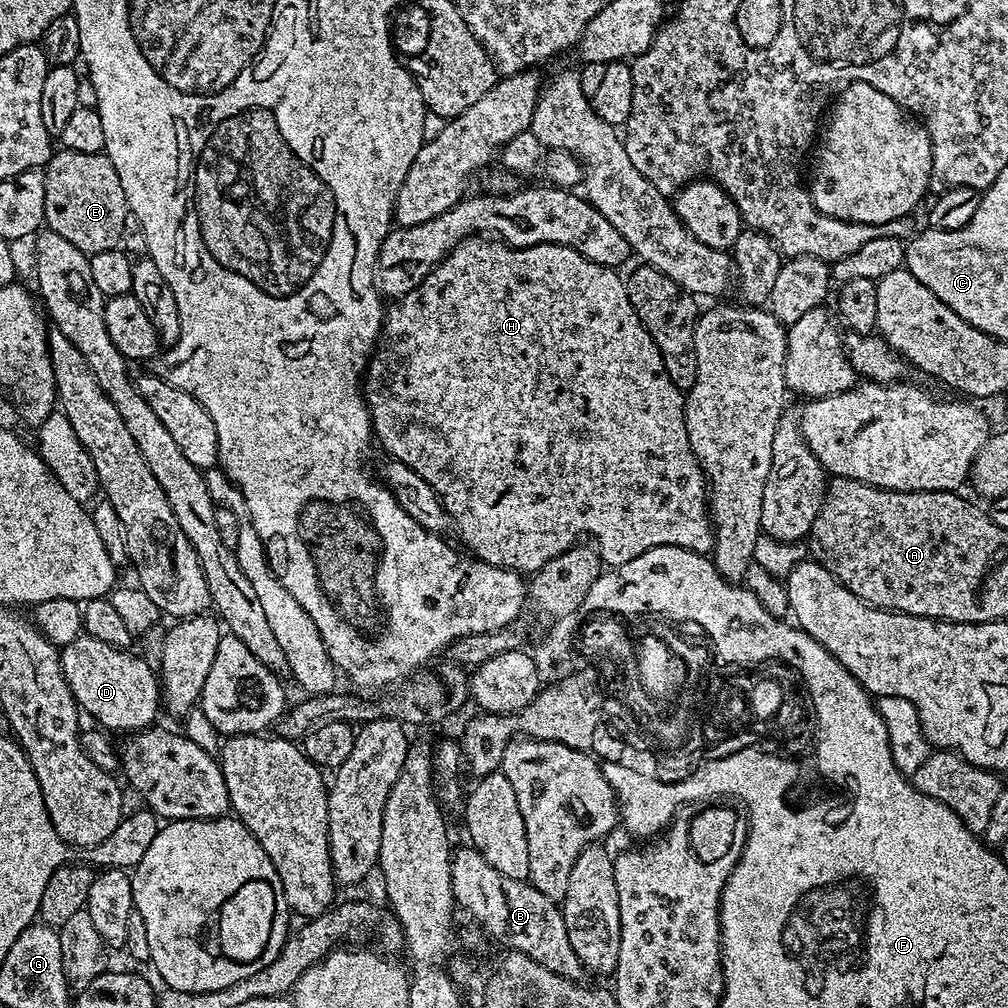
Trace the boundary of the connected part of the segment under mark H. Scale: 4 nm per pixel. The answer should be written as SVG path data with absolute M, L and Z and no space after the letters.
M477 234L469 236L460 244L455 244L451 252L432 269L432 273L419 286L410 290L410 294L399 297L393 303L396 305L393 308L391 305L385 311L384 325L380 327L380 339L377 340L376 346L372 350L372 359L368 361L368 367L362 381L364 402L368 405L368 416L372 420L372 431L378 444L380 440L381 446L388 451L387 455L391 459L406 462L406 466L410 466L410 470L422 474L422 478L426 478L426 482L430 482L430 486L440 495L440 501L451 514L455 531L457 533L460 531L460 536L464 539L465 544L463 547L475 559L485 560L486 563L495 568L509 568L511 572L535 574L542 566L546 566L546 562L550 562L550 558L558 558L558 554L562 554L581 538L588 536L593 536L593 538L588 538L594 541L595 547L600 553L601 561L612 568L622 566L626 562L646 554L646 550L658 546L685 548L701 554L708 554L713 551L714 537L712 535L712 518L708 510L706 481L704 472L700 468L699 462L696 461L694 450L690 446L690 438L686 434L684 396L681 389L676 388L674 382L670 382L670 374L666 374L666 366L662 362L662 354L658 354L658 346L654 346L654 338L650 338L650 334L646 334L646 326L642 326L638 314L634 314L634 306L630 306L625 277L619 276L620 274L615 268L607 268L598 262L590 262L590 258L578 254L578 250L574 250L570 246L539 244L529 248L512 248L502 240L485 238L483 235Z

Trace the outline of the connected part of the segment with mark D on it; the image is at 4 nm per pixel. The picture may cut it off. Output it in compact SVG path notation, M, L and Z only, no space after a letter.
M83 634L78 638L74 638L74 642L65 644L60 648L62 672L70 686L70 690L74 694L77 705L87 715L89 712L97 720L93 721L101 729L112 734L117 734L116 732L120 732L119 734L131 734L140 731L142 728L149 727L155 721L152 719L155 718L156 711L161 711L162 708L162 689L158 683L157 673L152 671L142 655L135 654L135 656L131 656L132 654L131 651L115 644L107 644L98 638Z

